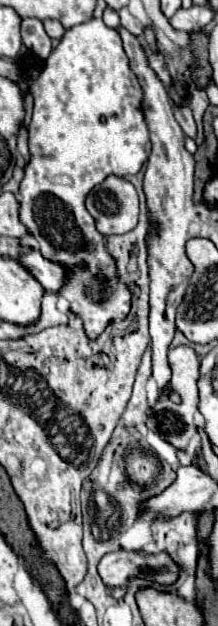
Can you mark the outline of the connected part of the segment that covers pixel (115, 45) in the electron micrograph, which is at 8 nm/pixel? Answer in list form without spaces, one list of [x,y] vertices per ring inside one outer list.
[[[91,18],[75,28],[69,28],[59,46],[53,48],[43,72],[29,90],[35,100],[33,120],[29,124],[31,162],[25,168],[19,188],[19,220],[39,242],[41,256],[65,270],[65,282],[57,294],[71,302],[71,312],[83,320],[85,334],[95,340],[111,322],[125,320],[129,316],[131,290],[119,278],[115,260],[105,248],[105,236],[97,232],[93,216],[85,210],[85,196],[107,176],[113,174],[125,178],[129,174],[137,174],[147,162],[151,154],[151,142],[141,110],[143,92],[139,92],[139,82],[129,68],[121,36],[107,28],[101,18]]]

